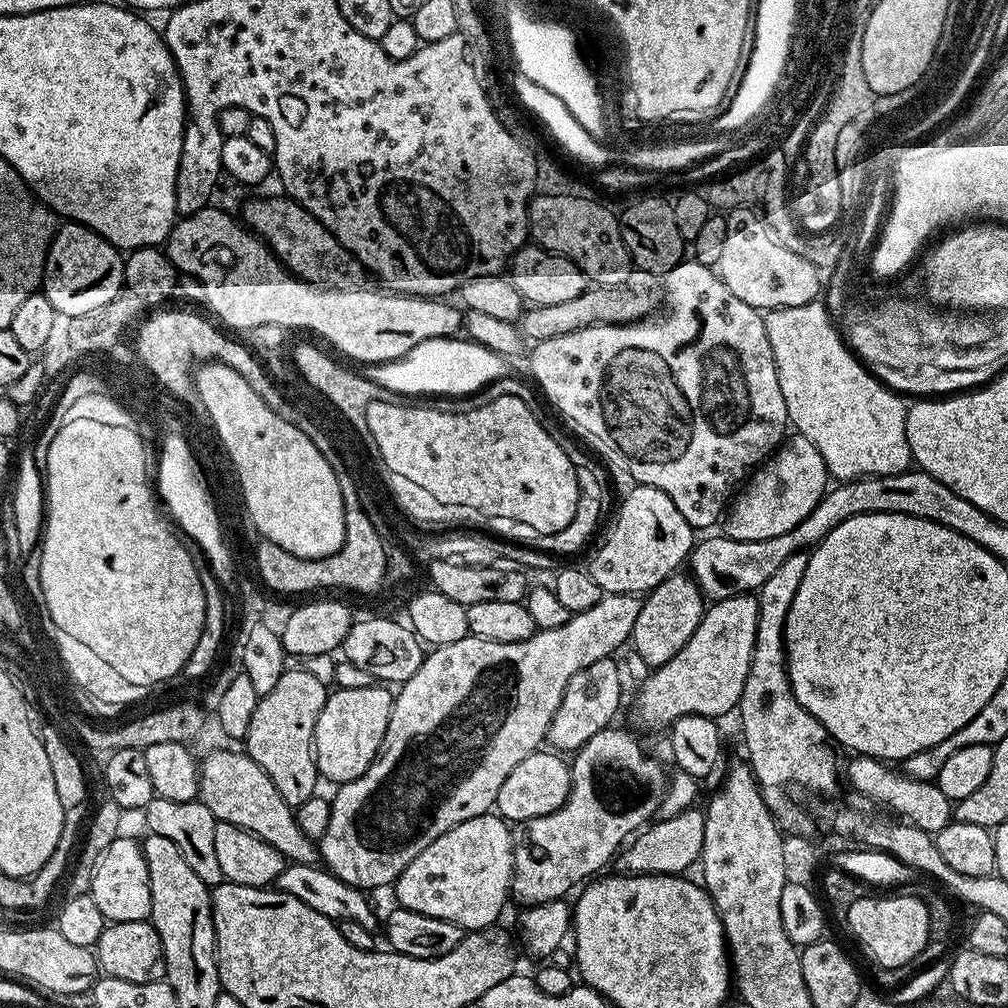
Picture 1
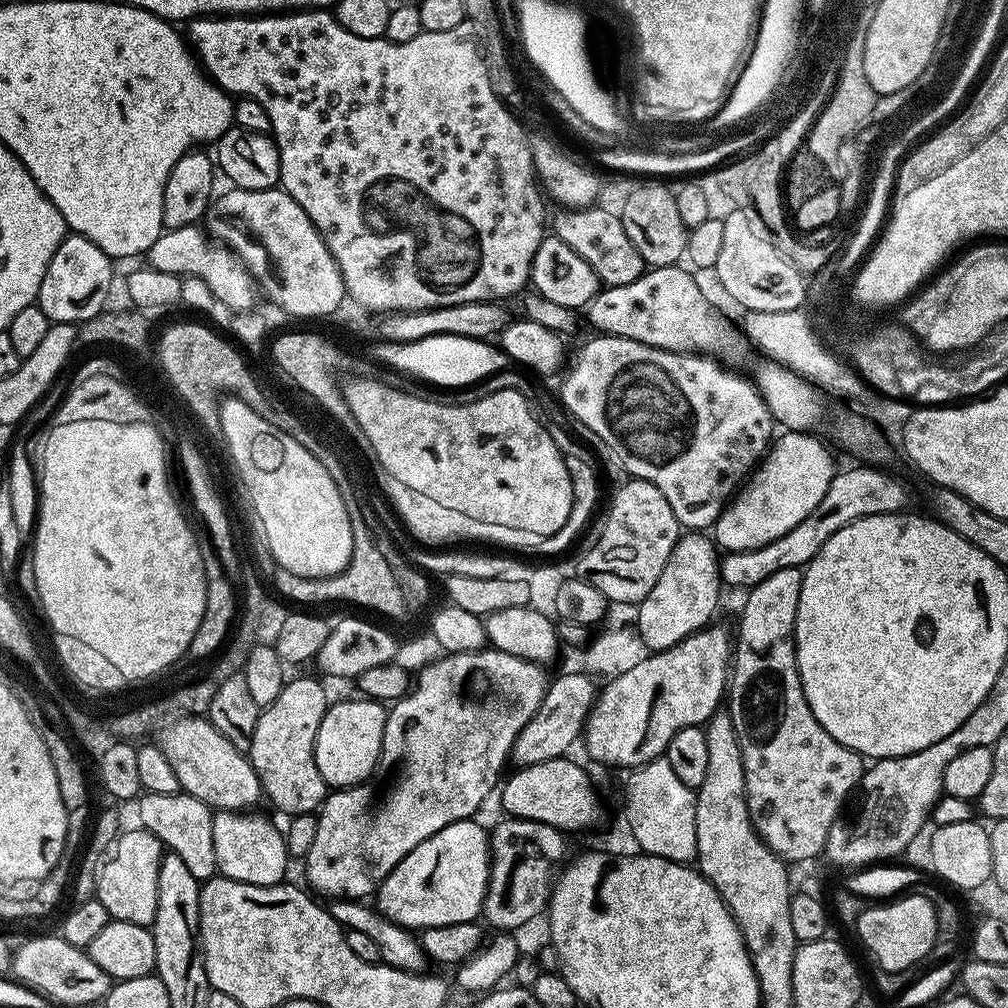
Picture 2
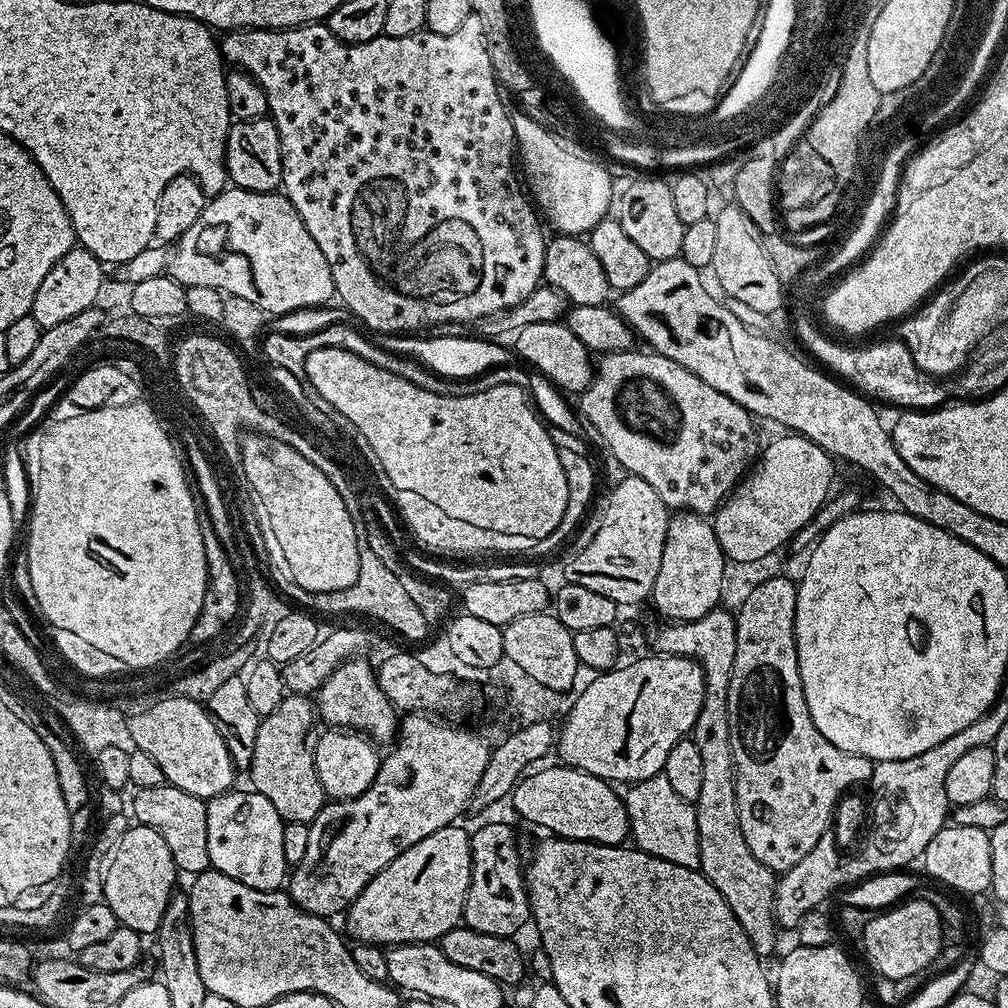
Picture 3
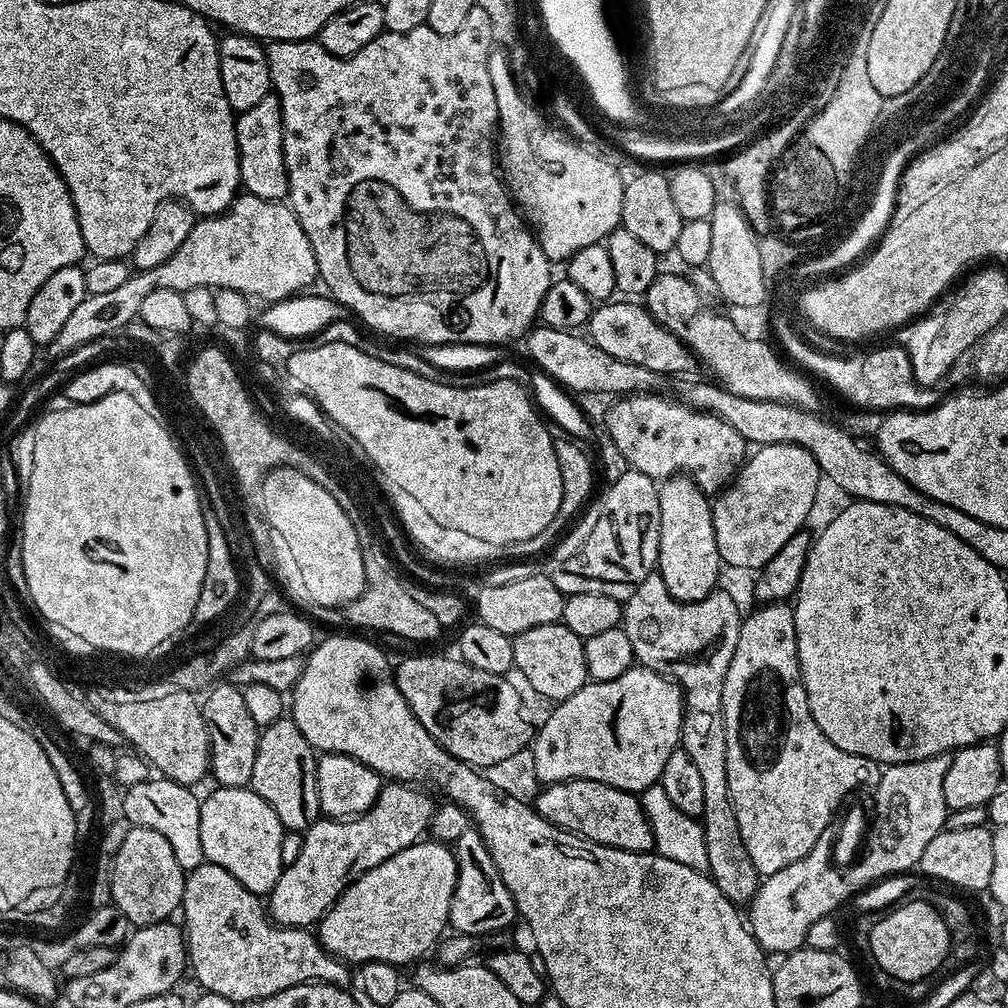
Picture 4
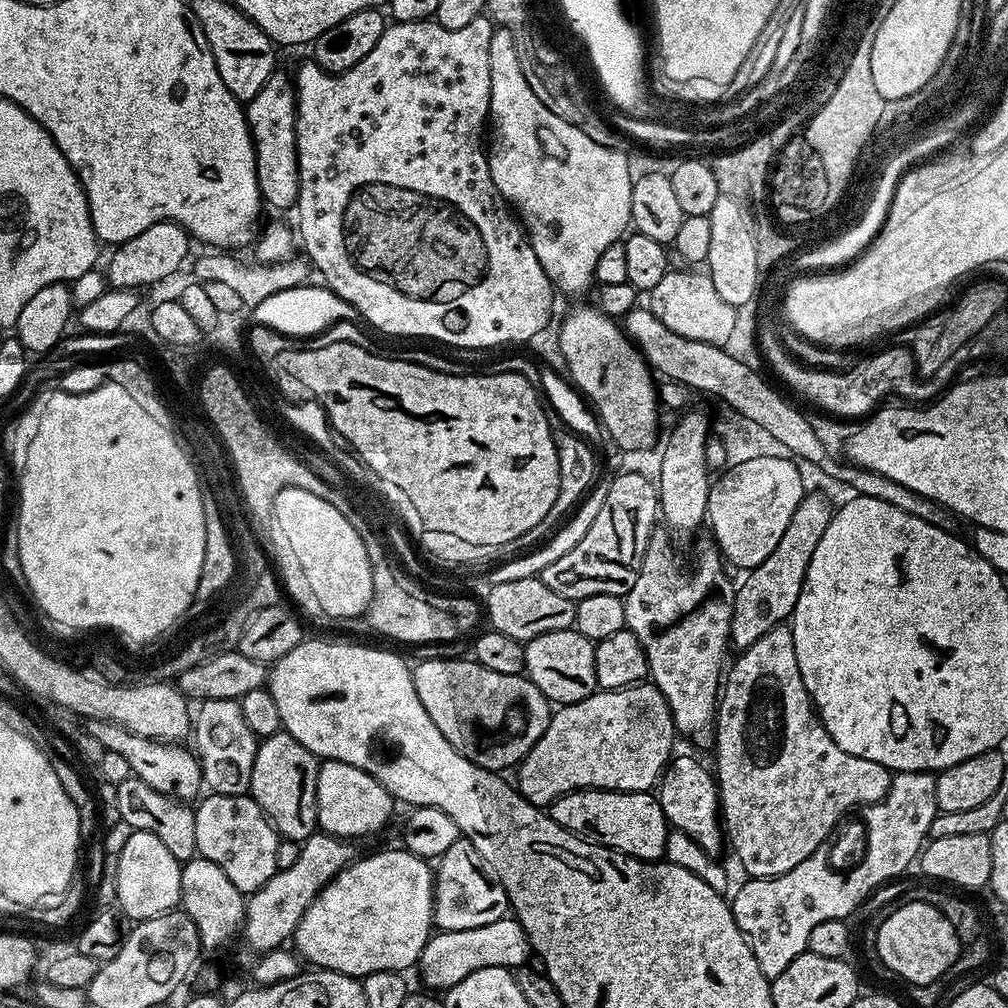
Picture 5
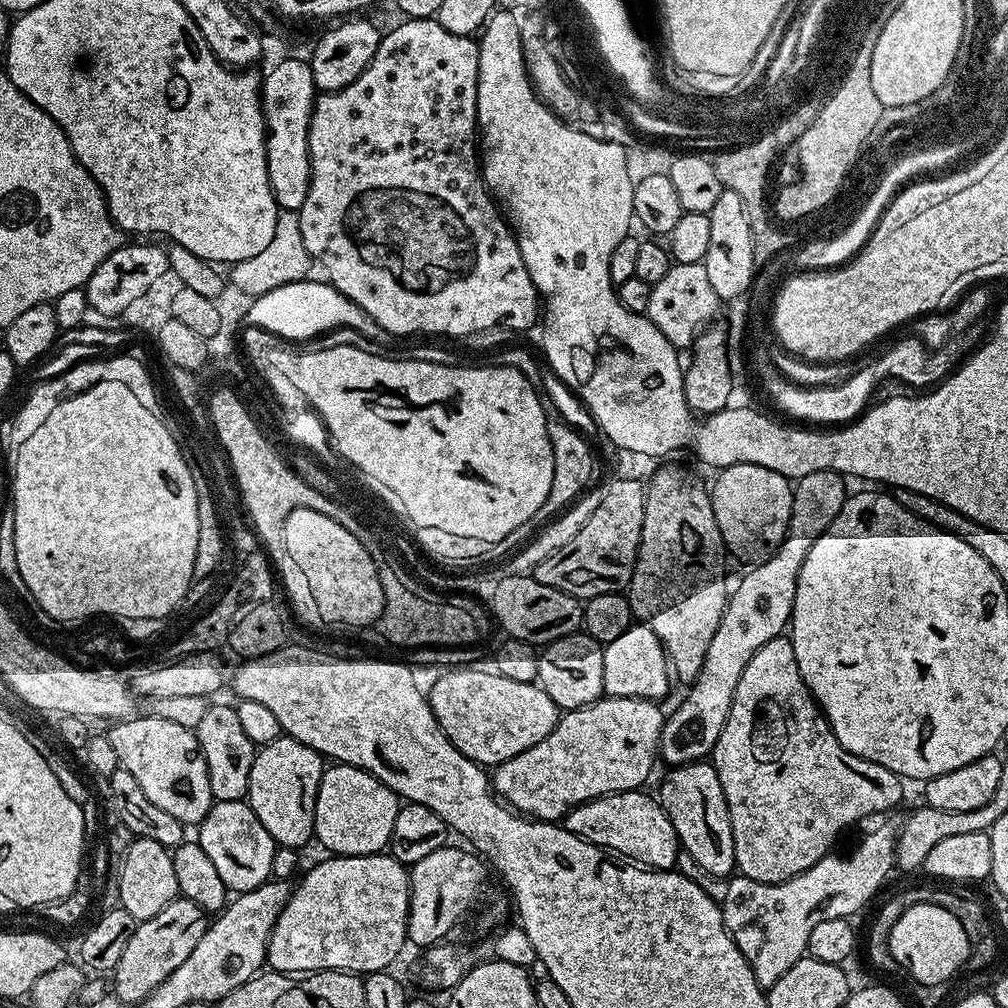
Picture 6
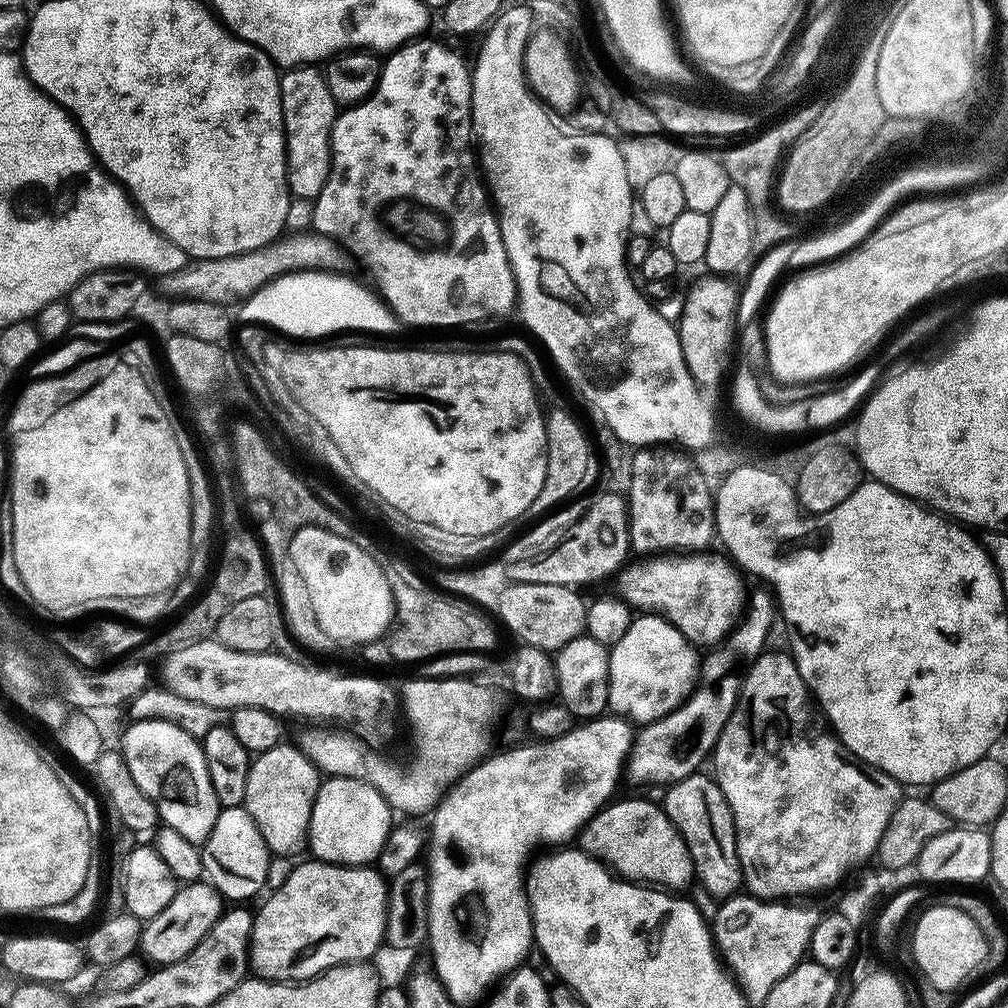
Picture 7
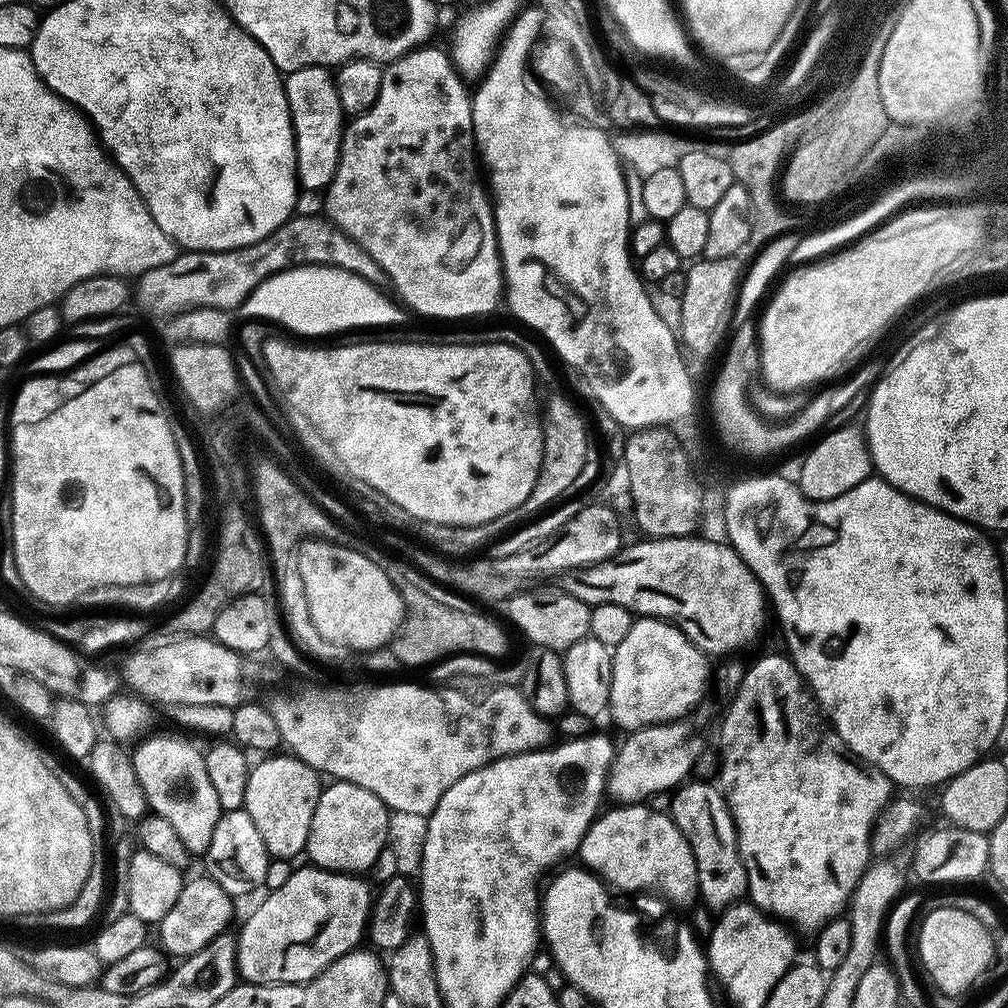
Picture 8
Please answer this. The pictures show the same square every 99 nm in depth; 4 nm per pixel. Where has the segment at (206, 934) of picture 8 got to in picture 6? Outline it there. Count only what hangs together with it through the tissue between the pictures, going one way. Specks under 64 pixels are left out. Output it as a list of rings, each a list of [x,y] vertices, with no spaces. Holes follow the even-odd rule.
[[[183,898],[171,900],[154,918],[141,920],[136,925],[134,934],[130,934],[130,942],[126,942],[126,950],[122,950],[122,958],[118,958],[116,967],[111,973],[110,988],[124,1004],[136,1004],[147,1001],[154,991],[198,946],[202,934],[206,934],[210,923],[209,913],[199,908],[194,902]]]

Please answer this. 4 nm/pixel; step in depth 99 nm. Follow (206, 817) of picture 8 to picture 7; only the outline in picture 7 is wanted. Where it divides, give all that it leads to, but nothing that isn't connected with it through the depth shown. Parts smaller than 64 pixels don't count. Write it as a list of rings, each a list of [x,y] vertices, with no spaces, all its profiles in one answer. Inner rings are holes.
[[[133,720],[128,726],[118,751],[130,766],[138,790],[156,804],[163,827],[178,830],[182,838],[202,846],[214,830],[221,806],[210,782],[201,741],[168,721]]]

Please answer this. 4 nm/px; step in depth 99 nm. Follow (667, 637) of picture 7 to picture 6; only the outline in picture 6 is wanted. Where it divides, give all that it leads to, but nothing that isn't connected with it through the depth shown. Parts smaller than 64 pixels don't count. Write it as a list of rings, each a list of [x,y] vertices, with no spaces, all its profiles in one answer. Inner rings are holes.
[[[636,622],[626,630],[626,634],[614,638],[614,642],[604,645],[602,658],[602,682],[604,696],[608,698],[636,698],[638,700],[663,701],[668,692],[670,669],[664,644],[650,630],[647,623]]]

